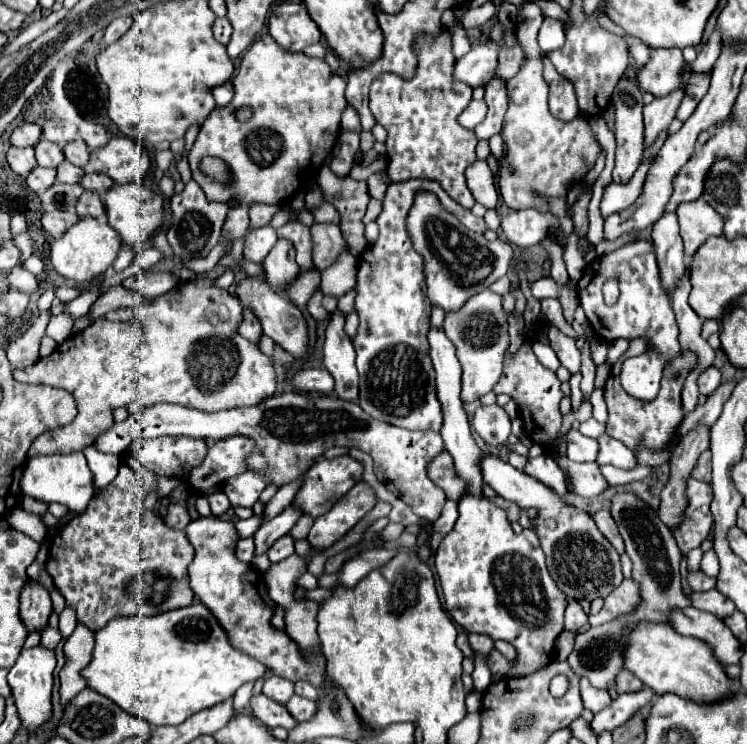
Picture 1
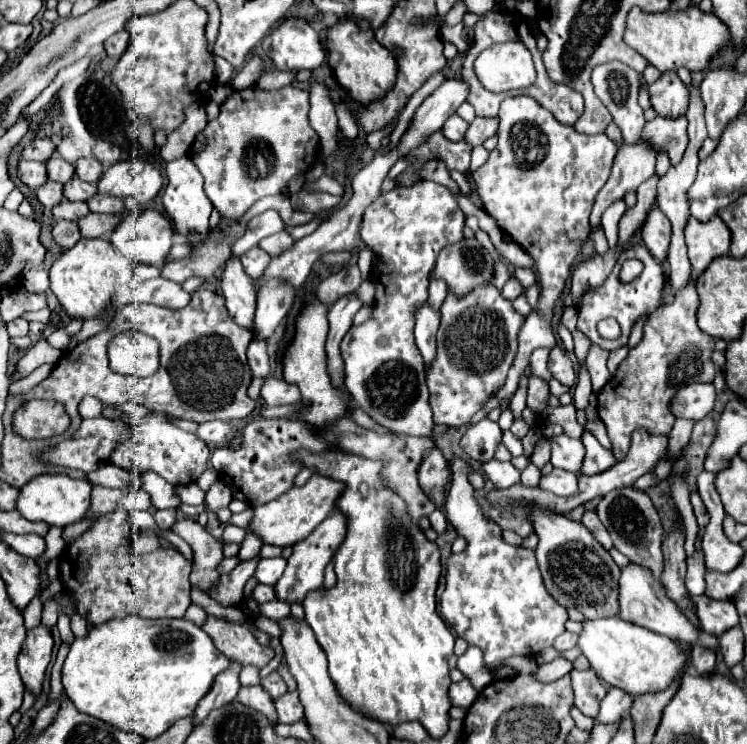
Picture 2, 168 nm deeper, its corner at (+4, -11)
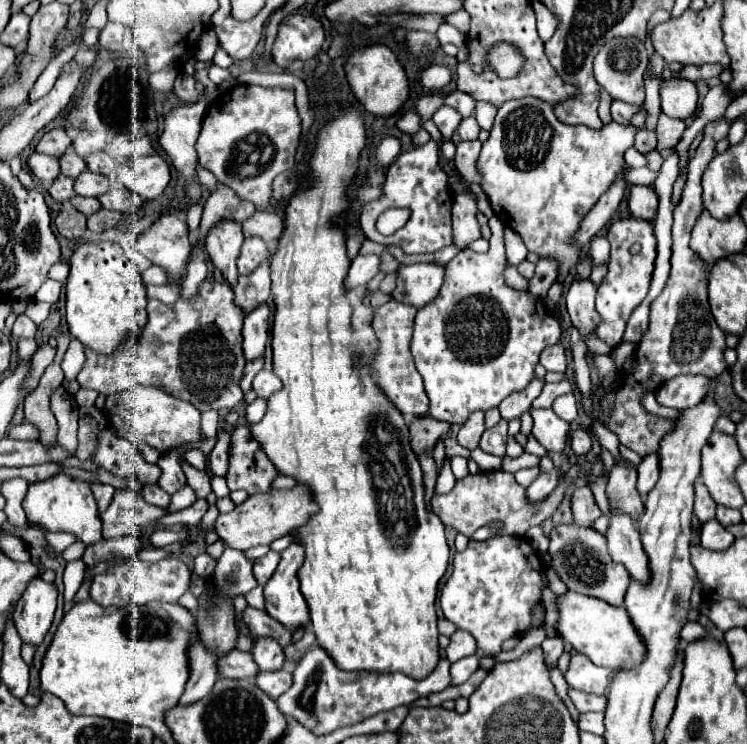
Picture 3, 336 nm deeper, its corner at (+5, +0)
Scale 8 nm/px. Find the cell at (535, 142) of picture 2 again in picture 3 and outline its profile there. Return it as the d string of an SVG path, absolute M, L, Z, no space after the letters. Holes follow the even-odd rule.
M533 96L507 100L499 108L491 136L483 144L477 158L477 170L481 174L479 186L487 194L495 216L523 238L529 252L535 252L539 258L549 258L559 264L559 276L555 278L555 282L563 284L569 268L579 262L579 256L583 252L583 248L573 240L581 226L581 220L595 206L601 192L609 188L613 176L621 170L621 164L625 162L623 154L631 144L633 128L621 128L621 124L617 122L609 122L599 130L587 126L569 126L557 120L553 106L545 100Z

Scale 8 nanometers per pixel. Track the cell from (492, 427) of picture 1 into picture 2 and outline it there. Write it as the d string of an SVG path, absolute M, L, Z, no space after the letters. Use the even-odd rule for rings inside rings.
M482 419L480 423L468 427L464 437L460 439L460 447L470 459L484 463L494 457L494 451L500 441L502 441L502 431L498 423Z

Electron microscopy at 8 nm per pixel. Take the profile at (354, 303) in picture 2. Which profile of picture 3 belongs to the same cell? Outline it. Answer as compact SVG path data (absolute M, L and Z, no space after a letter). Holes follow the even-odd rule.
M365 254L365 256L357 256L351 262L349 274L345 278L345 288L347 290L355 290L357 286L367 286L367 282L379 272L379 256L375 254Z

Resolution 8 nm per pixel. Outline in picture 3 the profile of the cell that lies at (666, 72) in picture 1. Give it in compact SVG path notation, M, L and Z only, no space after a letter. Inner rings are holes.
M669 78L661 82L661 110L671 116L685 120L697 108L697 88L693 82L683 78Z

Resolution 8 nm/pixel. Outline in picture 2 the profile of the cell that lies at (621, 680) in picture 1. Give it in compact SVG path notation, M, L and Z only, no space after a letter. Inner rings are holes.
M610 689L608 695L602 699L600 703L600 711L594 719L594 723L616 723L622 719L622 715L626 715L632 707L632 695L626 695L626 691L618 691L618 689Z

